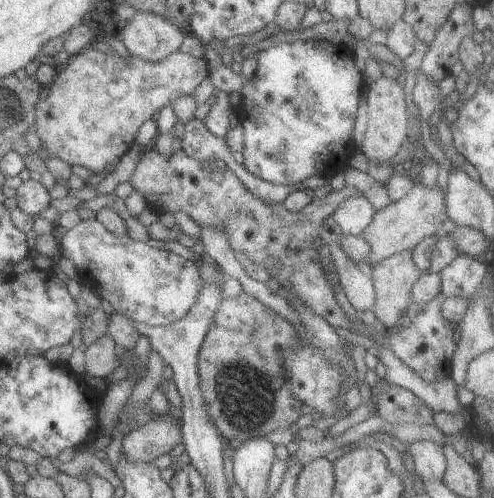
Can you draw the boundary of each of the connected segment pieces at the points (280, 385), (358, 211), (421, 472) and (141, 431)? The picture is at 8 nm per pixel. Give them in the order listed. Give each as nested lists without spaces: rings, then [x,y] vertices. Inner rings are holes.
[[[241,292],[219,303],[198,348],[196,369],[207,414],[218,434],[227,442],[234,444],[253,437],[264,437],[275,429],[287,429],[300,416],[301,403],[290,395],[290,380],[282,369],[280,359],[280,352],[293,344],[301,344],[294,326],[252,296]]]
[[[363,196],[349,197],[340,202],[330,214],[341,234],[359,235],[371,222],[375,210],[371,203]]]
[[[415,441],[408,443],[405,452],[411,456],[414,475],[423,481],[441,481],[446,462],[442,445],[433,441]]]
[[[166,412],[128,432],[121,439],[120,454],[130,463],[151,463],[180,441],[180,422]]]

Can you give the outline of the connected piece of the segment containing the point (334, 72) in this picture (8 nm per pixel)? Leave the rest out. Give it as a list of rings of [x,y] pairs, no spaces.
[[[299,34],[295,37],[297,40],[288,44],[279,43],[265,50],[255,50],[256,67],[249,78],[239,75],[236,67],[224,64],[212,68],[207,74],[211,88],[225,95],[230,92],[239,94],[240,105],[247,114],[241,124],[243,148],[238,153],[241,164],[249,174],[276,185],[293,186],[311,175],[327,178],[338,171],[335,164],[345,160],[341,154],[347,140],[351,140],[361,90],[362,73],[353,66],[347,48],[329,41],[305,40]]]

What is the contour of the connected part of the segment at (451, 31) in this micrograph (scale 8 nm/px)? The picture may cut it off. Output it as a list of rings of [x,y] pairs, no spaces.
[[[460,1],[451,9],[445,22],[435,31],[419,64],[419,72],[435,82],[449,76],[449,68],[459,58],[457,50],[459,43],[463,38],[471,37],[474,31],[470,6]]]

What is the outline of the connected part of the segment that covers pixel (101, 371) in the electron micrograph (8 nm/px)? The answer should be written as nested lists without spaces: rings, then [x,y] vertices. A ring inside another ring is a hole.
[[[107,334],[88,344],[83,351],[84,372],[89,376],[106,379],[119,366],[118,350],[113,340]]]

